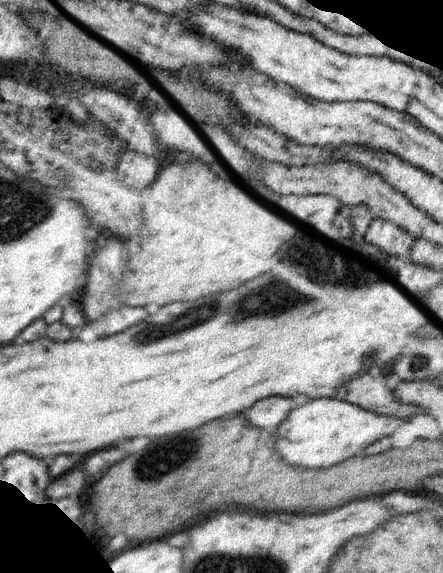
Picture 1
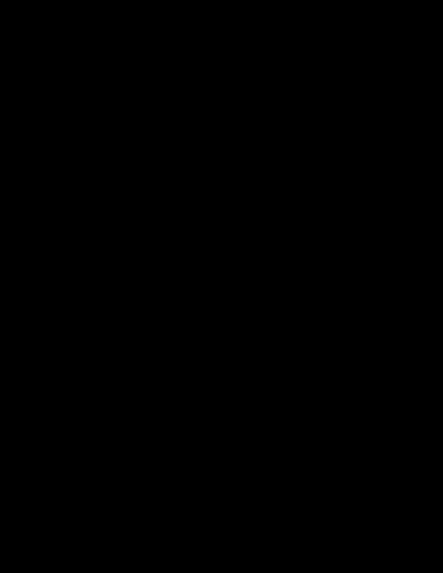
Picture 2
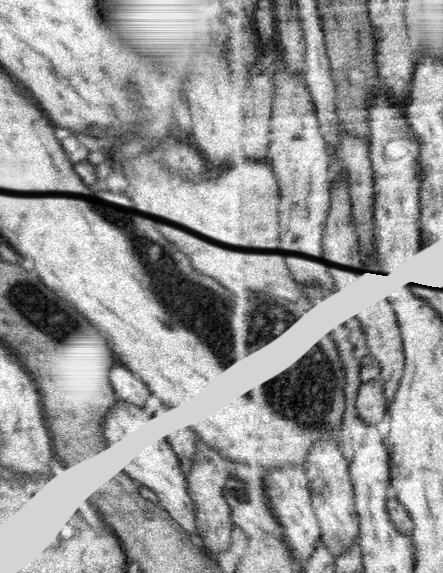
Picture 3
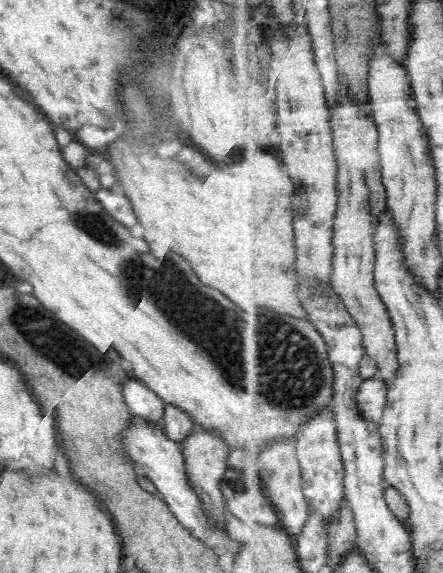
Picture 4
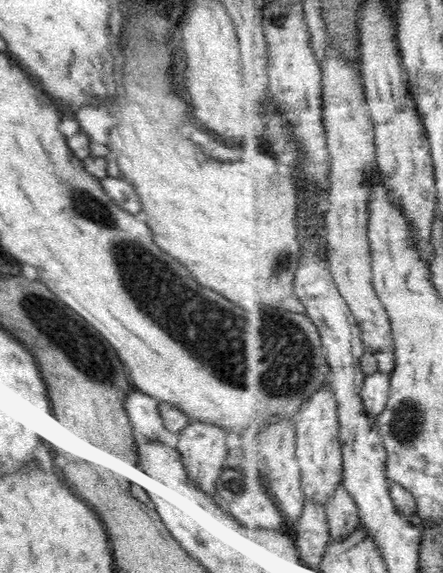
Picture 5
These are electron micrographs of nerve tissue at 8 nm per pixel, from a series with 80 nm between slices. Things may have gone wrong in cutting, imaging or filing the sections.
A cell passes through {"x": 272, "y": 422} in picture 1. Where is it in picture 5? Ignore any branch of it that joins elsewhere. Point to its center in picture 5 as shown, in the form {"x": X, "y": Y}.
{"x": 146, "y": 422}

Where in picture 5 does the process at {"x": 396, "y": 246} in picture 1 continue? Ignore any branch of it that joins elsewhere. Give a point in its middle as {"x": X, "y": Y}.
{"x": 376, "y": 391}

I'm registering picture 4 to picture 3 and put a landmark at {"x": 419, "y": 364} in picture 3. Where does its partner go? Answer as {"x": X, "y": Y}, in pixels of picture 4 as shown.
{"x": 417, "y": 367}

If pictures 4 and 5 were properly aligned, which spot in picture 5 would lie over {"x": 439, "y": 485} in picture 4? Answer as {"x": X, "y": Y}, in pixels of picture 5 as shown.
{"x": 442, "y": 479}

